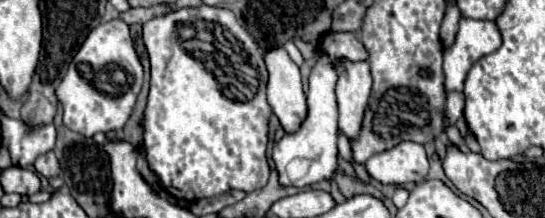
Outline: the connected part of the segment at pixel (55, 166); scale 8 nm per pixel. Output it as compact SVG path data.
M53 151L41 155L33 165L35 165L35 171L37 171L39 175L47 177L47 179L59 175L59 163L57 163L57 157L55 157Z

